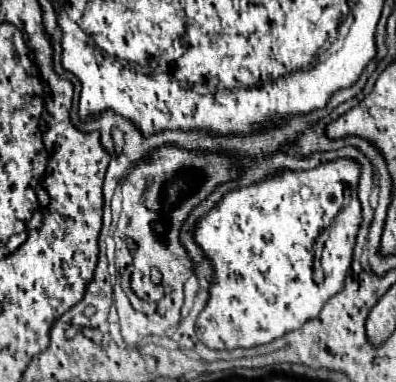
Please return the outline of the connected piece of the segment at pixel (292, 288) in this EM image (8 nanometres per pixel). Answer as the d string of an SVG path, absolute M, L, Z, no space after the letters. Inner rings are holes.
M335 161L335 163L327 163L327 165L321 165L317 169L311 169L311 171L303 171L303 173L293 173L293 171L287 171L287 173L281 173L279 177L273 177L273 181L265 181L265 183L257 183L253 187L245 187L245 189L237 189L237 191L231 191L223 197L223 201L211 211L211 215L207 215L205 219L199 221L199 227L195 231L195 241L203 247L205 255L213 261L215 265L215 281L213 281L213 287L211 287L211 297L207 301L207 307L201 311L201 315L197 317L197 337L209 347L209 349L225 349L225 351L231 351L231 349L249 349L249 347L259 347L259 345L265 345L265 343L271 343L279 337L283 337L285 333L289 331L295 331L299 329L305 321L313 319L321 307L325 305L325 301L339 293L343 289L343 281L345 281L345 275L347 271L351 269L351 257L353 257L353 245L355 245L355 237L357 237L357 229L359 229L359 221L361 221L361 205L359 205L359 199L357 199L357 191L355 191L355 185L357 185L357 179L359 179L359 165L353 163L353 161ZM319 235L325 235L325 245L323 245L323 273L325 273L325 279L323 283L315 283L311 273L313 273L313 251L315 251L315 239Z

